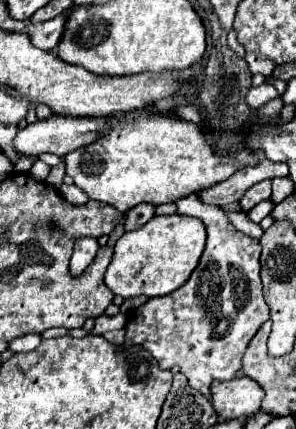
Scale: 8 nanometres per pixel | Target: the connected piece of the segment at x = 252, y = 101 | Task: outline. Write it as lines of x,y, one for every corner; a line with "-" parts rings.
260,85
260,87
252,87
246,95
246,103
250,109
258,109
262,107
264,103
272,101
278,97
278,91
272,87
272,85

